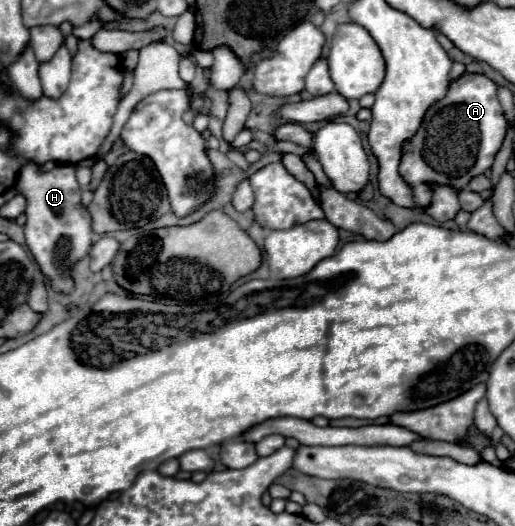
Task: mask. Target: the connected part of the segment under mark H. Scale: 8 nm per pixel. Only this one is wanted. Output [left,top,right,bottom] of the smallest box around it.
[17,164,93,294]

